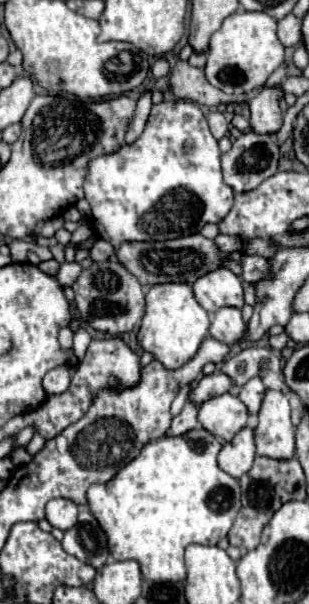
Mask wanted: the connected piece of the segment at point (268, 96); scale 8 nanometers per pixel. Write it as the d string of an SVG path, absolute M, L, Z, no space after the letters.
M263 86L261 90L255 92L253 100L249 102L249 110L251 110L251 130L257 134L277 134L277 130L283 124L283 114L279 108L279 98L283 96L279 86Z

